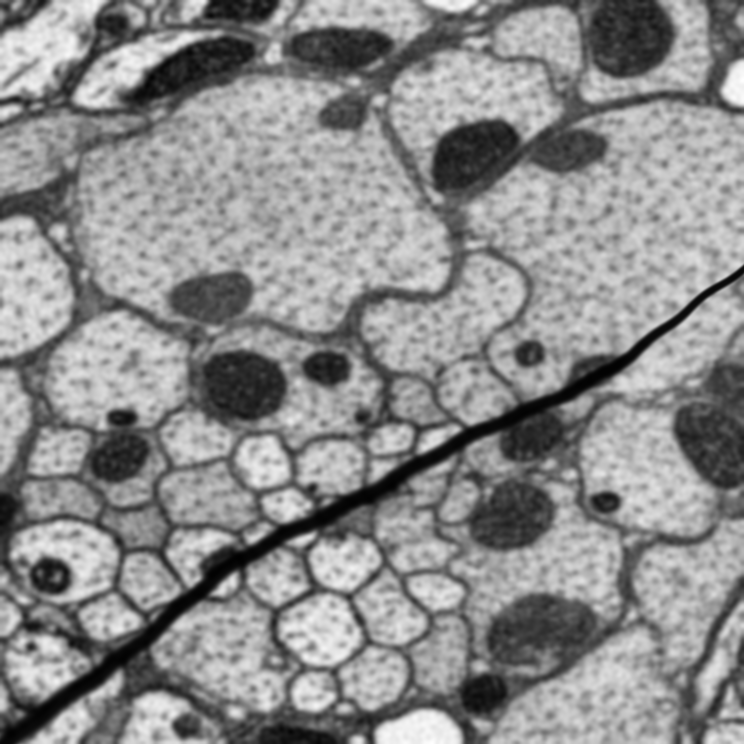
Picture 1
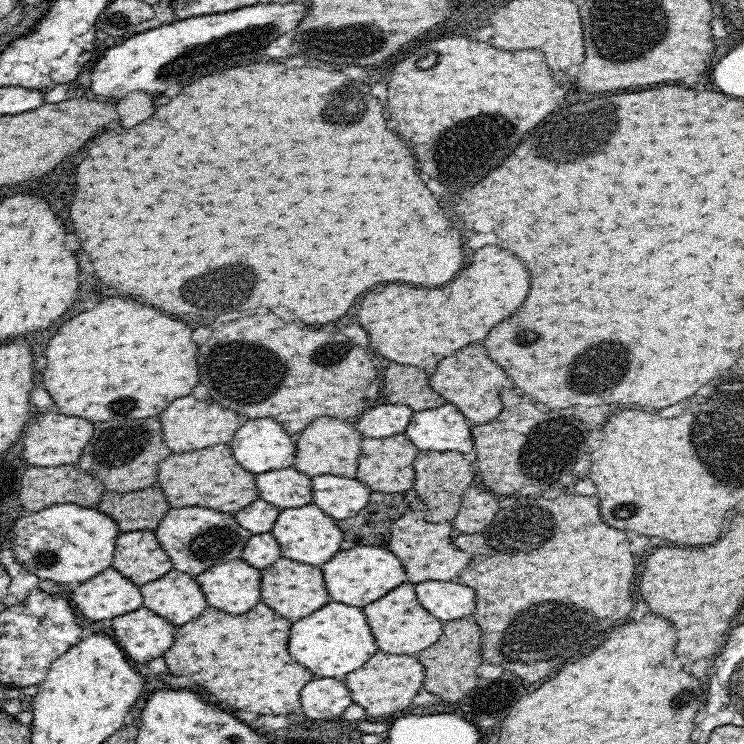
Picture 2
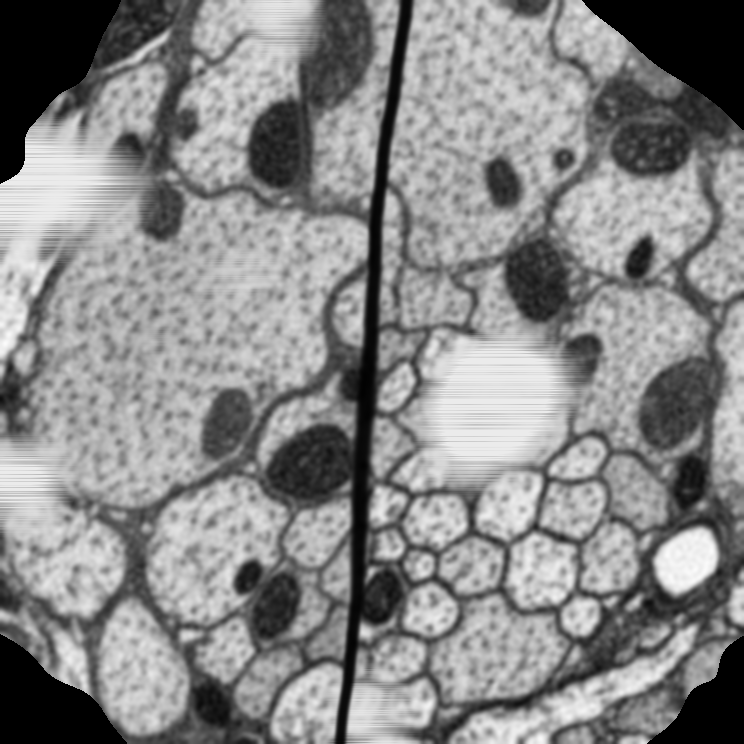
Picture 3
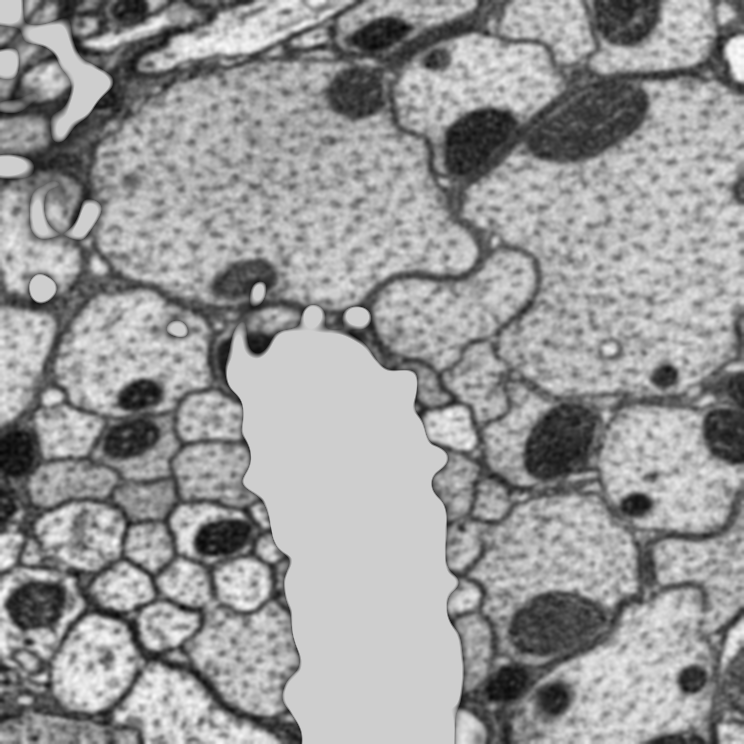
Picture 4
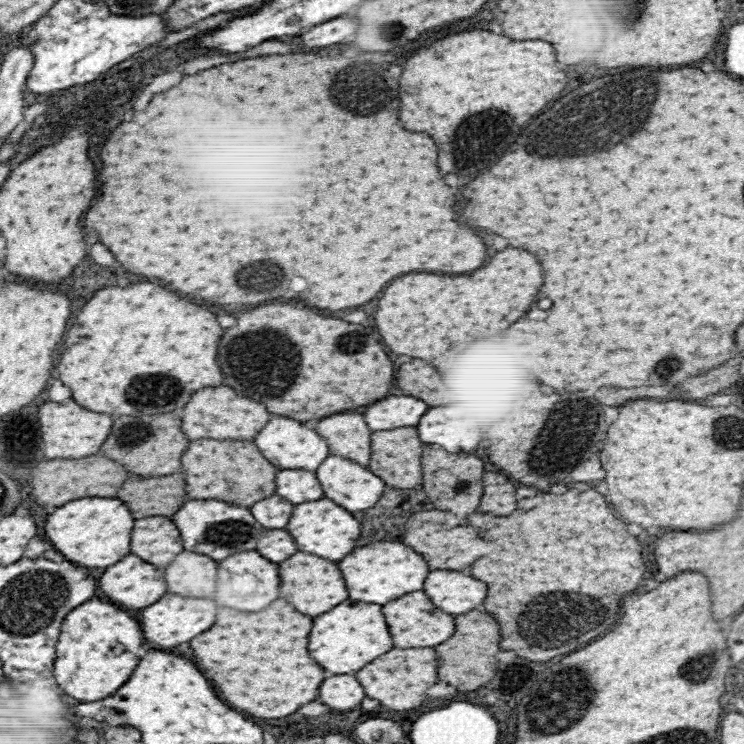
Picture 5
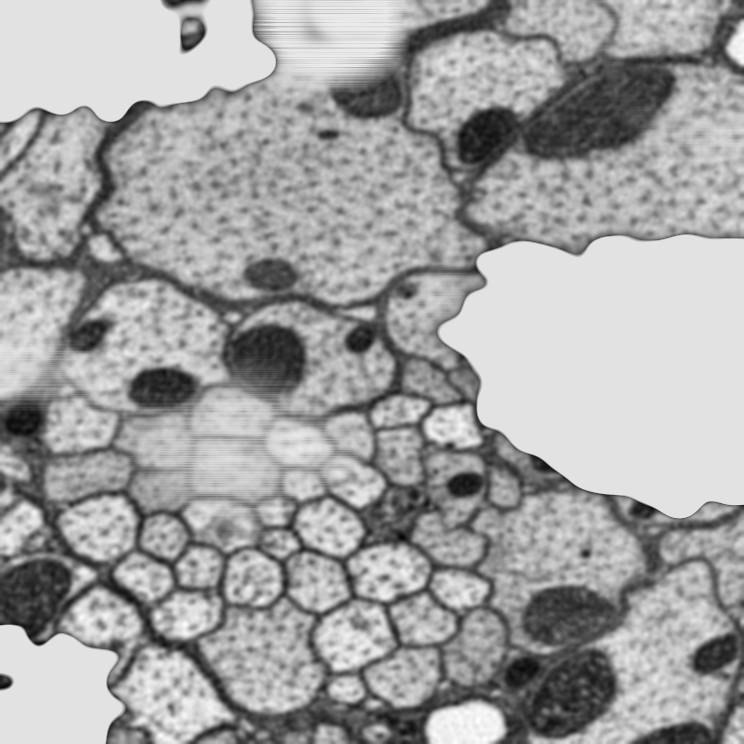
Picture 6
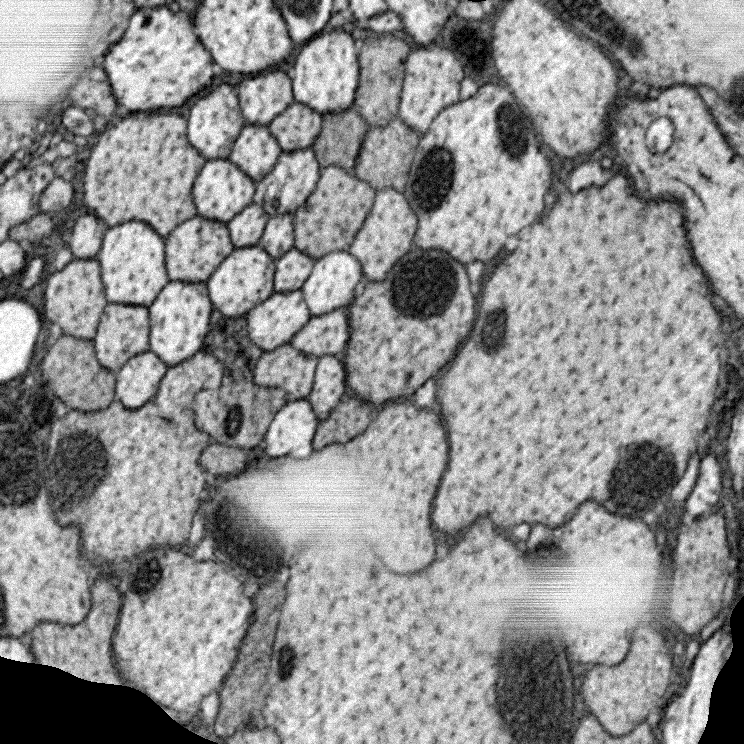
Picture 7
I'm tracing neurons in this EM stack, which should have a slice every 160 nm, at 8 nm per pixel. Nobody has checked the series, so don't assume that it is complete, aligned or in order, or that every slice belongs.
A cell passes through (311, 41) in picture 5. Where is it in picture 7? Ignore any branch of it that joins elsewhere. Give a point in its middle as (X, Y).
(705, 493)

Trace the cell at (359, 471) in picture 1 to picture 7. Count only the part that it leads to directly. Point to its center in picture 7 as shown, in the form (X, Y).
(326, 335)

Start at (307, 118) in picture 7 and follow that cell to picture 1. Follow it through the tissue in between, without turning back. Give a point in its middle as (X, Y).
(146, 581)

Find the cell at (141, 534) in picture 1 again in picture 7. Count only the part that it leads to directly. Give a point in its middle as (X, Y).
(341, 135)

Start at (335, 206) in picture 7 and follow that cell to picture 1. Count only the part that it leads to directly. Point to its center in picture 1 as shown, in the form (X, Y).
(211, 495)

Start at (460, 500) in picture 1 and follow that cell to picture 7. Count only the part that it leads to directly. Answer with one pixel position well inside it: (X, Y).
(218, 460)

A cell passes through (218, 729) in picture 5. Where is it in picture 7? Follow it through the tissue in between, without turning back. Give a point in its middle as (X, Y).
(158, 62)

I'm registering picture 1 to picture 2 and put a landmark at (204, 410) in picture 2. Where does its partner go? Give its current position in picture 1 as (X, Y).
(211, 421)

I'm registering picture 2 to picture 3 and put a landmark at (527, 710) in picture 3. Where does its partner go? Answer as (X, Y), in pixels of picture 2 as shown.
(223, 718)

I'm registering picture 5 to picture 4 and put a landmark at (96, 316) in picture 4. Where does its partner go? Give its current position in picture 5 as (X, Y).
(96, 316)

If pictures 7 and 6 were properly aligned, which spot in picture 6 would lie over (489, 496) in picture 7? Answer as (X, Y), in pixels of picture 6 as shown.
(445, 218)

